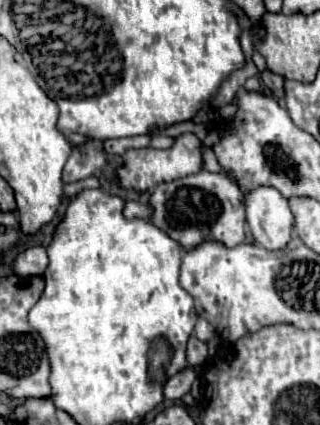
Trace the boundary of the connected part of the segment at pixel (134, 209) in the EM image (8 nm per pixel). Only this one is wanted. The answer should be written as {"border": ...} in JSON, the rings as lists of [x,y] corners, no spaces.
{"border":[[[127,201],[127,205],[125,205],[125,215],[127,215],[127,219],[131,219],[131,217],[147,217],[147,207],[149,207],[149,203],[137,203],[137,201]]]}

